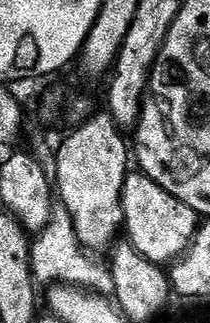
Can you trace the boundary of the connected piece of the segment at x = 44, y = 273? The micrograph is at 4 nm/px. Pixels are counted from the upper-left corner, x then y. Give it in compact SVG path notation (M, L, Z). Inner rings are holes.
M61 203L55 204L49 223L37 234L31 242L30 269L35 282L47 285L64 284L94 292L99 296L111 296L114 291L114 280L109 268L94 261L91 254L82 248L72 217Z

